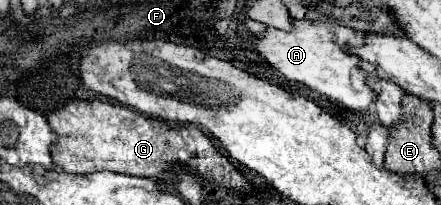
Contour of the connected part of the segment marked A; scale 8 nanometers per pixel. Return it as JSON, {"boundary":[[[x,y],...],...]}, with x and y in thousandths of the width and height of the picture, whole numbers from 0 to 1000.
{"boundary":[[[667,93],[662,151],[603,132],[603,151],[585,161],[571,200],[571,249],[649,385],[685,405],[751,493],[785,512],[778,517],[782,532],[814,541],[839,532],[848,512],[853,463],[844,463],[844,434],[834,434],[830,415],[834,366],[807,327],[816,288],[780,259],[776,220],[816,220],[816,180],[821,171],[812,171],[803,141],[776,132],[771,112]]]}

